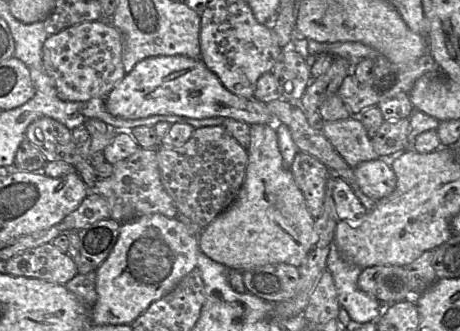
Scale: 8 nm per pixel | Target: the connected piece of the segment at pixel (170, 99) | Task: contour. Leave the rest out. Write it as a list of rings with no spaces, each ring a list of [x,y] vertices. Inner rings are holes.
[[[183,55],[153,56],[138,62],[105,97],[110,114],[123,119],[178,115],[193,119],[232,118],[249,125],[274,123],[267,103],[230,92],[201,59]]]

